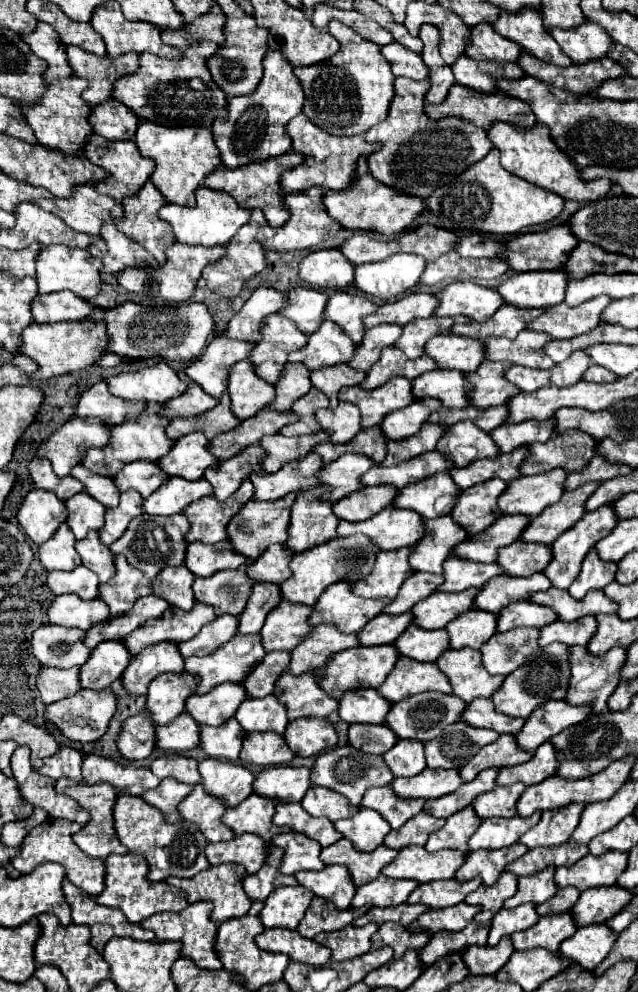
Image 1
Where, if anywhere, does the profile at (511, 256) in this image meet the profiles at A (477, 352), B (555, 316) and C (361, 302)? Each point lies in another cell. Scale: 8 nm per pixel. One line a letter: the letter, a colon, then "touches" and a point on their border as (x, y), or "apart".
A: apart
B: apart
C: apart

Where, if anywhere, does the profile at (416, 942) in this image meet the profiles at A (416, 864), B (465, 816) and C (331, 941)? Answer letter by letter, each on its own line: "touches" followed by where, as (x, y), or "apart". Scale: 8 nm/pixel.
A: apart
B: apart
C: touches (371, 936)

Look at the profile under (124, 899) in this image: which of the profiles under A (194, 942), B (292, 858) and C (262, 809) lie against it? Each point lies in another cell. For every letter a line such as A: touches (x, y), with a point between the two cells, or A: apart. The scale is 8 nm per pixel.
A: touches (162, 912)
B: apart
C: apart

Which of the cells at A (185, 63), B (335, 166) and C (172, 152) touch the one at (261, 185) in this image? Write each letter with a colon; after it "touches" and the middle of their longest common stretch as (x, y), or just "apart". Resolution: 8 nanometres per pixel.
A: apart
B: touches (280, 182)
C: touches (209, 174)

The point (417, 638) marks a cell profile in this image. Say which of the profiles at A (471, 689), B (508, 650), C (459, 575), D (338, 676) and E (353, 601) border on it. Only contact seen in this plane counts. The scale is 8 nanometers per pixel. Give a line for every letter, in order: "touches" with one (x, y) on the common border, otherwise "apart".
A: touches (442, 654)
B: apart
C: apart
D: touches (397, 649)
E: apart

